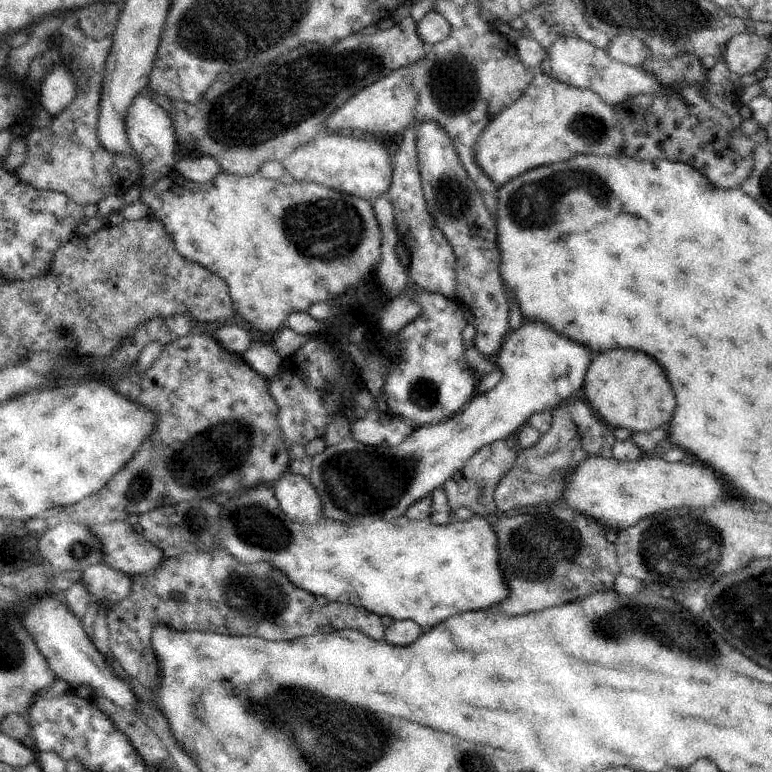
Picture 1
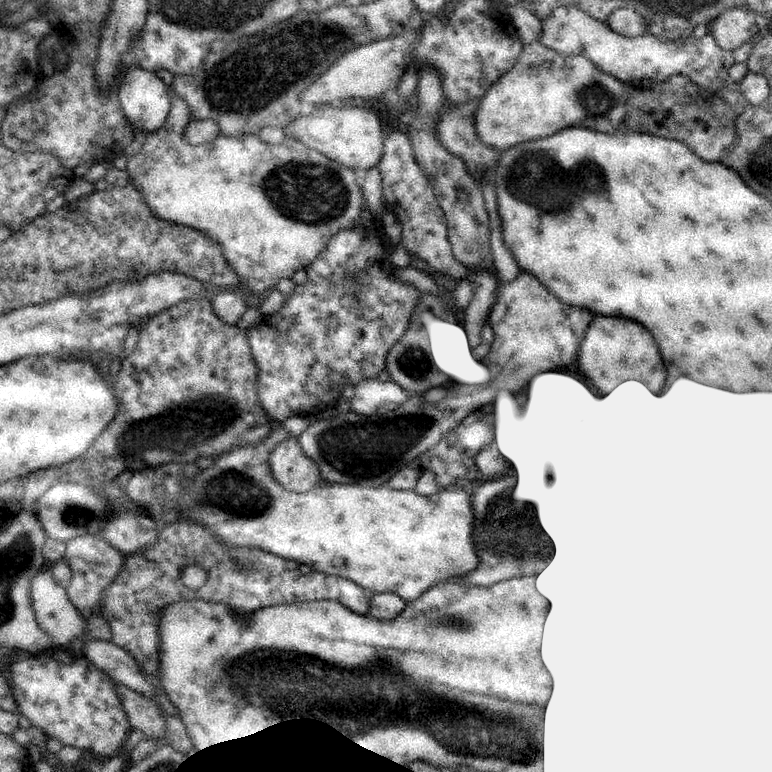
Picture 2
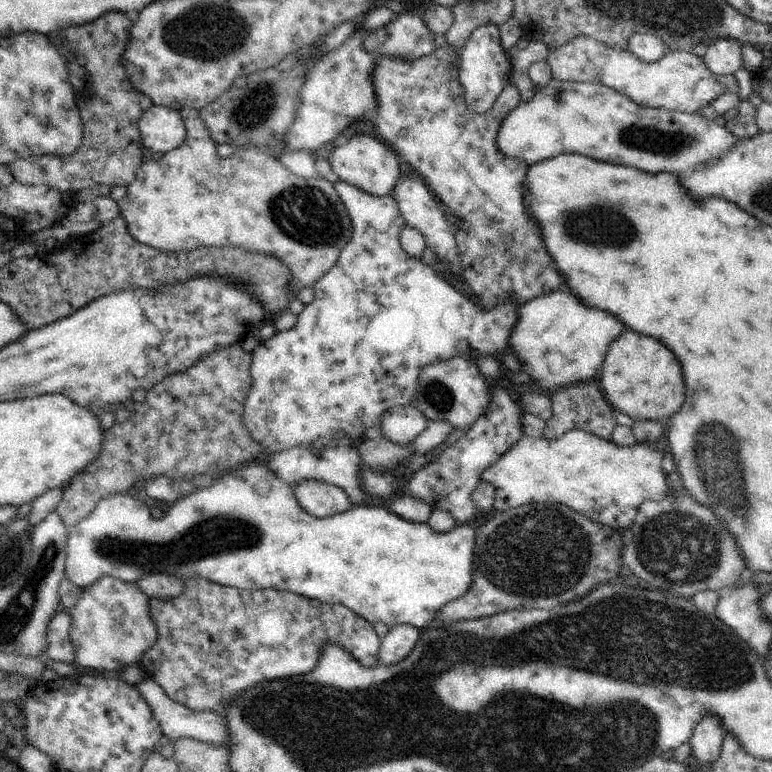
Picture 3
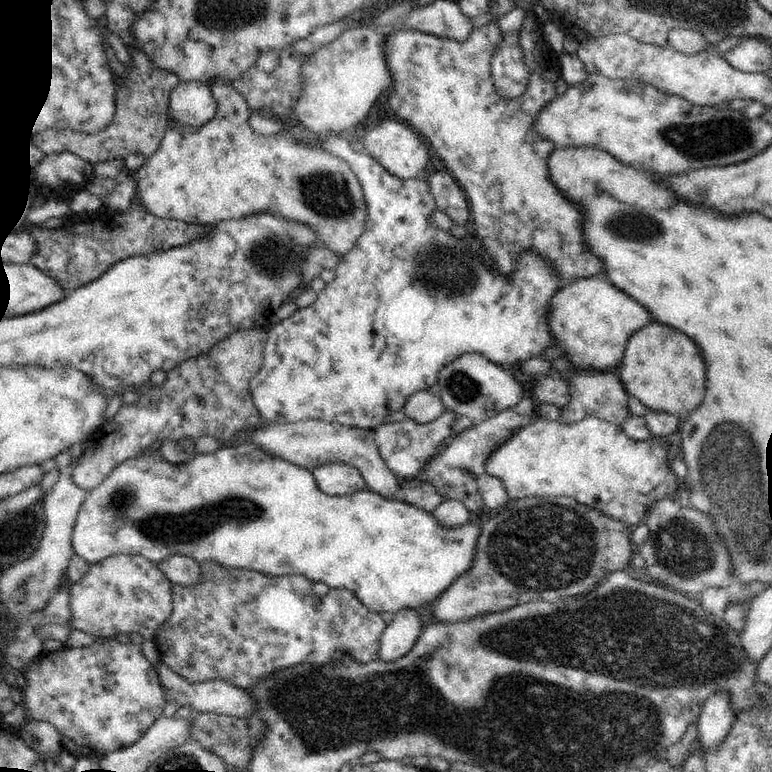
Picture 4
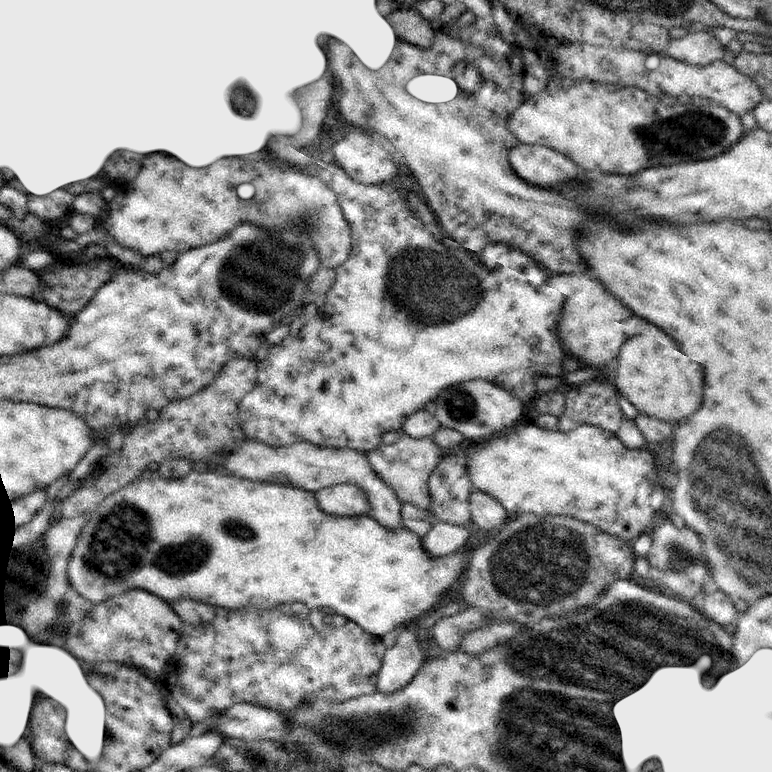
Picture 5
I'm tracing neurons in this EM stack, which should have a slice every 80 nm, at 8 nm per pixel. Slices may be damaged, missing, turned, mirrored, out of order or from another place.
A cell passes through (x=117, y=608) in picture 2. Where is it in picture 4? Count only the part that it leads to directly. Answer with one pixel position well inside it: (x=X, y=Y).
(x=235, y=626)

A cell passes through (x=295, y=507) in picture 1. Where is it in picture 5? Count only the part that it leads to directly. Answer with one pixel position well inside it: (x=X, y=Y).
(x=342, y=501)

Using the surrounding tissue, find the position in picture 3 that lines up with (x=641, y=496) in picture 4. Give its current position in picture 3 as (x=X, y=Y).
(x=629, y=500)

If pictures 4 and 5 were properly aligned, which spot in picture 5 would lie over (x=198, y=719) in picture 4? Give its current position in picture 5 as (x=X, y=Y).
(x=206, y=749)

